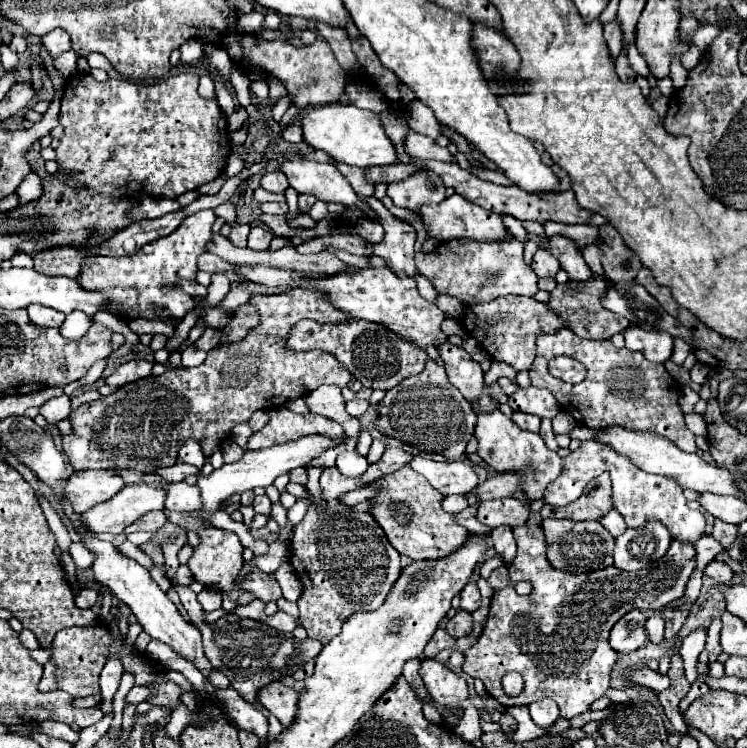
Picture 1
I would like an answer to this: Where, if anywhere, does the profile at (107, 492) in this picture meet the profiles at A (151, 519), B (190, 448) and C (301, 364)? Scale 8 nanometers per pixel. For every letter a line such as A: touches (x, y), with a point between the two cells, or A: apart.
A: apart
B: apart
C: touches (94, 468)

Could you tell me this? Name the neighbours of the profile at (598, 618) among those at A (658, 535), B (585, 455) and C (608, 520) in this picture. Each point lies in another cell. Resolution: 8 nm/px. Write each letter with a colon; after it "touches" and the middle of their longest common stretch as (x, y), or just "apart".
A: touches (646, 566)
B: touches (682, 542)
C: apart

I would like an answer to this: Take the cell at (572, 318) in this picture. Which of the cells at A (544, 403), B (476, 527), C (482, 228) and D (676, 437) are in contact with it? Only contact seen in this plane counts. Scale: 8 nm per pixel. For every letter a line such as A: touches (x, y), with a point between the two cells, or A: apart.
A: apart
B: apart
C: apart
D: touches (585, 338)

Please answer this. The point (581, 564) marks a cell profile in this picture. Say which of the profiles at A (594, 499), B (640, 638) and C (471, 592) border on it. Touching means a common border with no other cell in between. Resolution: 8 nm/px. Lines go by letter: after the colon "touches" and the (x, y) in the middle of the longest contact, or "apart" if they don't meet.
A: touches (571, 519)
B: apart
C: apart

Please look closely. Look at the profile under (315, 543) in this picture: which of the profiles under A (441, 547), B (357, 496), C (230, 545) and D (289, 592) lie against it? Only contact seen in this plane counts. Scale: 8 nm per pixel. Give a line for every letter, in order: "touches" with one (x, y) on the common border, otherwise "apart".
A: touches (384, 533)
B: touches (349, 491)
C: apart
D: touches (297, 576)

